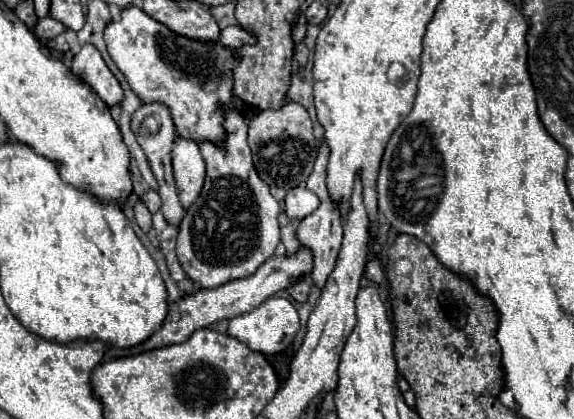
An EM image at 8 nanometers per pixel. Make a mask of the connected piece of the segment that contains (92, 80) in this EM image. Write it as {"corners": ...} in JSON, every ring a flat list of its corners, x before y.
{"corners":[[84,44,82,50,74,56,70,70,84,80,104,102,106,106,120,106,124,100,124,92,114,78,114,74,104,64,100,52,92,44]]}

